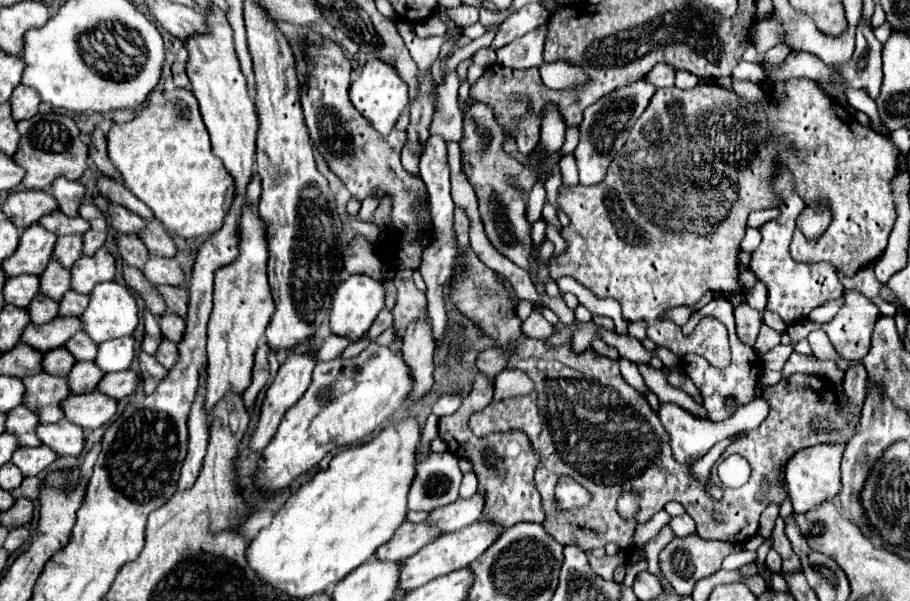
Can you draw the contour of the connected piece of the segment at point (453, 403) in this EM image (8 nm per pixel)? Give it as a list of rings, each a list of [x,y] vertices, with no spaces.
[[[442,396],[434,406],[432,406],[432,414],[436,414],[438,418],[448,416],[452,412],[456,412],[456,408],[460,406],[460,396]]]

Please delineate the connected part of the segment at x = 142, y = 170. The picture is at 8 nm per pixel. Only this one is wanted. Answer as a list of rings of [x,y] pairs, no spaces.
[[[176,88],[176,98],[170,94],[166,104],[148,104],[132,122],[112,124],[108,156],[120,170],[124,186],[154,212],[172,236],[210,236],[222,228],[228,213],[224,208],[228,186],[234,180],[210,150],[208,130],[190,90]]]

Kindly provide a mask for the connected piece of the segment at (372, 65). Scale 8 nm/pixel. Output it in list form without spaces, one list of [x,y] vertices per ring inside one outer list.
[[[370,58],[364,64],[362,74],[350,86],[350,102],[368,120],[368,124],[376,132],[380,132],[382,136],[388,136],[390,130],[394,128],[396,120],[404,112],[404,108],[408,108],[408,86],[400,80],[400,76],[396,74],[396,70],[390,64]]]

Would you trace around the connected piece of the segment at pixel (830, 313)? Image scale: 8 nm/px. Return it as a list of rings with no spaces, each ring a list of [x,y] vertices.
[[[832,300],[832,302],[828,302],[828,304],[820,306],[820,308],[816,308],[816,310],[808,316],[808,320],[820,322],[820,324],[830,322],[830,320],[836,316],[836,312],[840,310],[840,306],[842,306],[842,300]]]

